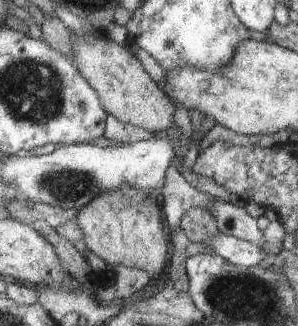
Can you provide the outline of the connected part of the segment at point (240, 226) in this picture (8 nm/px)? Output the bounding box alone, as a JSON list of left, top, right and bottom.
[207,198,265,250]

